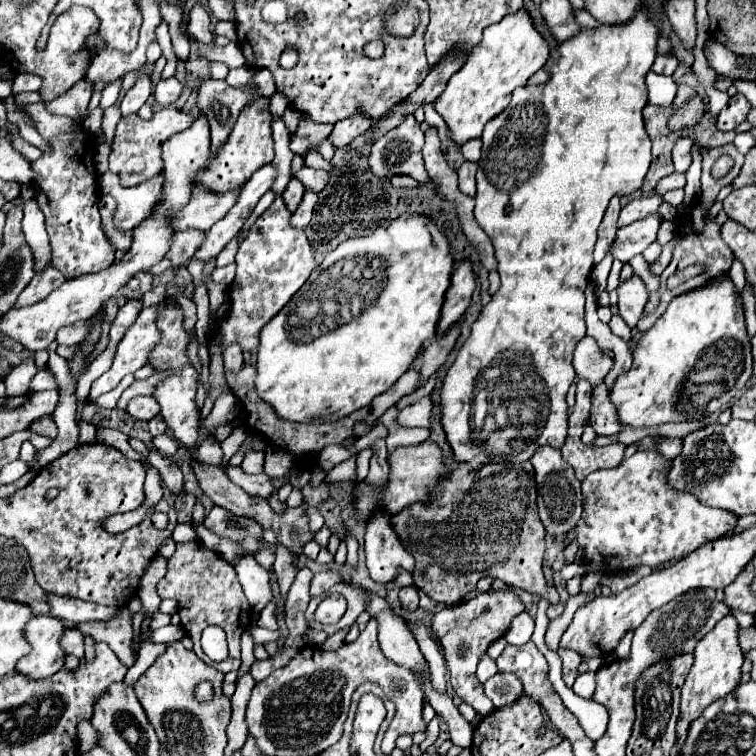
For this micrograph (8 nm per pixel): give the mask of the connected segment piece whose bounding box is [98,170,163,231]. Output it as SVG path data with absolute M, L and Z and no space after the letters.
M109 170L98 178L101 192L109 193L117 201L113 223L121 231L131 231L153 211L161 193L161 185L163 185L163 175L157 175L151 181L145 181L129 189L121 187L118 183L118 175Z

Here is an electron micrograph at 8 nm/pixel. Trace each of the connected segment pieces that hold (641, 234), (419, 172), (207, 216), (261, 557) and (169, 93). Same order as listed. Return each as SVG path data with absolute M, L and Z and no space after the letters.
M655 213L653 217L645 217L641 221L635 221L633 225L621 227L613 243L613 257L627 263L631 257L643 253L655 241L661 221L663 219L659 217L659 213Z
M409 115L405 117L405 121L401 121L401 125L393 127L373 143L369 153L369 169L379 177L405 173L425 183L429 175L423 167L421 147L423 131L415 117Z
M199 189L181 211L173 213L173 227L177 231L207 231L225 217L225 213L233 207L233 201L237 201L237 193L221 193L221 197L217 197L217 193L205 193L205 189Z
M261 549L261 553L255 555L257 563L259 563L263 569L267 569L267 571L273 569L273 561L275 561L275 555L273 555L271 551L273 551L273 549Z
M175 77L161 79L155 87L155 99L161 107L165 107L165 105L175 103L181 97L181 91L183 91L183 83L179 83Z

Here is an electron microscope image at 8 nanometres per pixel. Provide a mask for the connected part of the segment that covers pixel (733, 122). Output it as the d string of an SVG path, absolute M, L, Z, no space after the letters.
M735 93L733 97L729 97L727 105L721 109L721 113L717 117L717 129L733 131L737 125L741 125L745 121L749 109L751 109L749 101L741 93Z

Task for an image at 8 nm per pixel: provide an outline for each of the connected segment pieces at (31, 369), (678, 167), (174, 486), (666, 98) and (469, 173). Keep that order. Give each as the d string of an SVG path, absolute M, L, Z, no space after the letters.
M27 359L21 365L13 367L11 373L3 379L5 387L7 387L7 397L25 395L29 391L29 385L31 385L31 379L35 373L37 373L37 367L35 367L33 359Z
M687 137L679 139L673 147L673 165L675 165L675 171L679 173L685 173L689 169L689 147L691 143Z
M149 453L149 461L155 469L159 469L161 479L165 483L165 487L173 493L173 495L181 495L183 493L183 475L179 471L177 465L173 465L169 459L165 459L159 453Z
M653 71L647 73L647 91L649 91L649 103L659 107L671 107L677 83L669 75L657 75Z
M465 161L465 163L457 169L461 193L471 195L471 197L475 195L475 171L477 171L477 163L475 163L475 161Z

